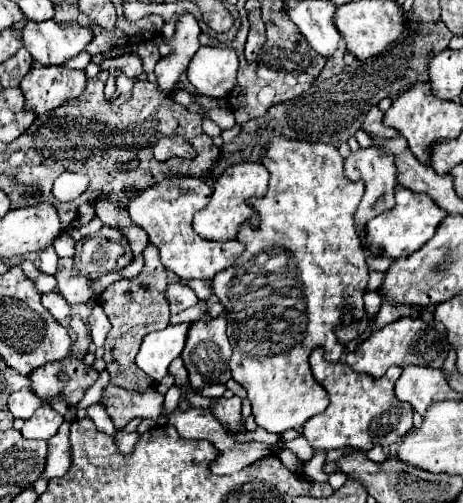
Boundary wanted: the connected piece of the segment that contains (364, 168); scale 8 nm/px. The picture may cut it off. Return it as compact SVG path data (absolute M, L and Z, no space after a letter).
M370 146L370 148L360 148L356 152L352 152L346 160L344 160L344 174L350 180L362 178L366 184L362 202L354 214L354 222L356 222L356 230L358 236L364 242L364 226L370 218L374 218L376 214L386 212L386 208L394 206L394 186L396 186L396 168L394 168L394 156L382 156L382 152L378 152L378 148Z

